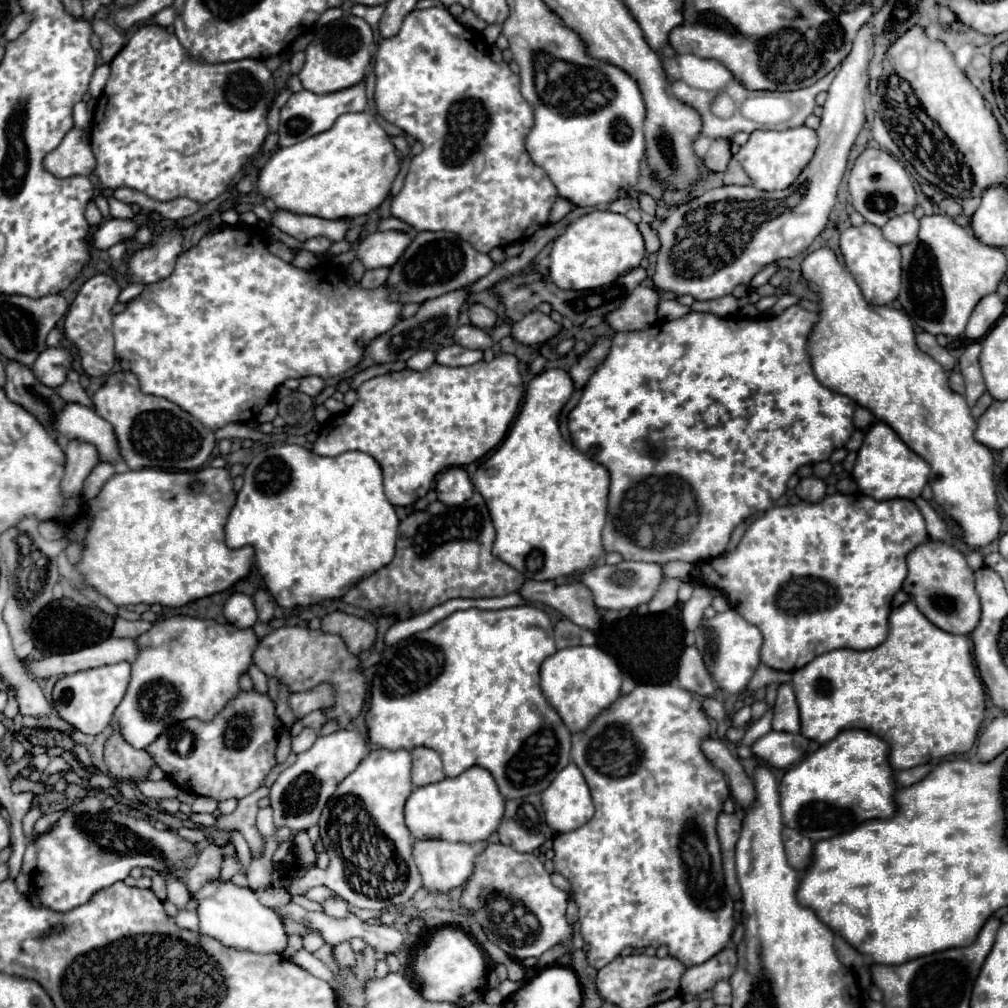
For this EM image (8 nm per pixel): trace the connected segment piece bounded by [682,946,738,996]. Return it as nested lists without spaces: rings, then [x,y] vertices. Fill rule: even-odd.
[[[728,946],[714,954],[710,960],[690,966],[682,978],[682,992],[688,996],[698,996],[702,992],[712,990],[716,982],[728,980],[732,976],[736,962],[736,950]]]

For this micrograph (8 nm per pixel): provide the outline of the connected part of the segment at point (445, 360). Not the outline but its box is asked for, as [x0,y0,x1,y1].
[436,344,482,366]

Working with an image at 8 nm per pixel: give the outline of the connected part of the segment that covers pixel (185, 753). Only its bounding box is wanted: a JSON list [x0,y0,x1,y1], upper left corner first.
[146,688,278,802]

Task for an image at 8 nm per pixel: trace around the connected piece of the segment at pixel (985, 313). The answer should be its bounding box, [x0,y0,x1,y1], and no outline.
[966,294,1004,340]

